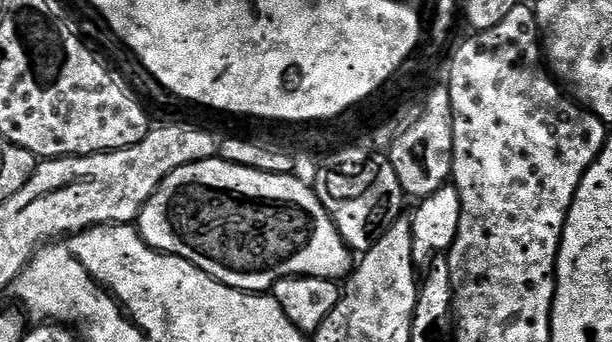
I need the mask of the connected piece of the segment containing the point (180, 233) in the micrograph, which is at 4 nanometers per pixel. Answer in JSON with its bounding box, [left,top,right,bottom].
[137,158,353,294]

